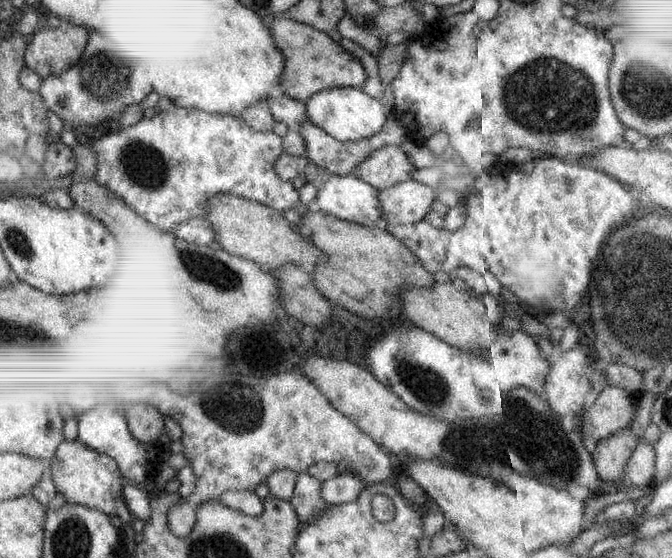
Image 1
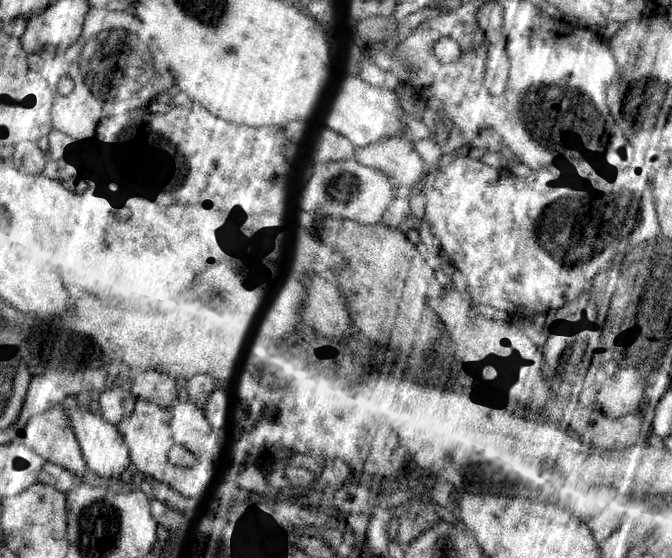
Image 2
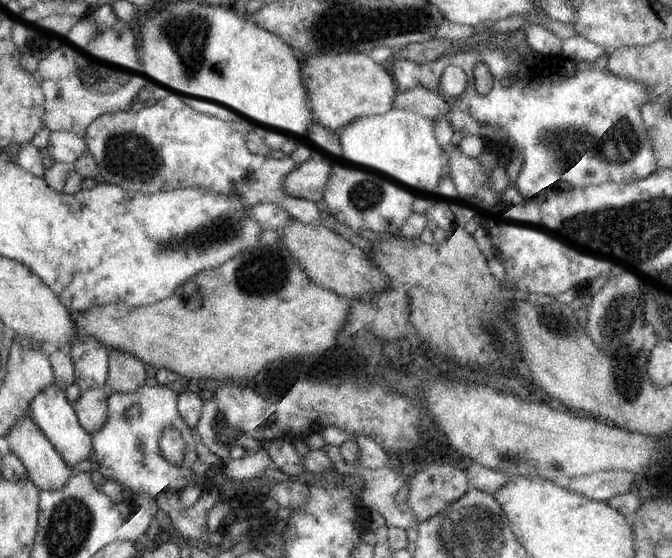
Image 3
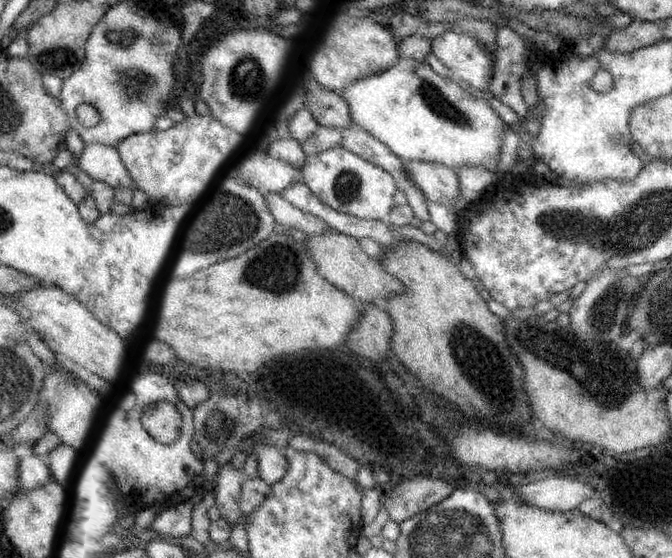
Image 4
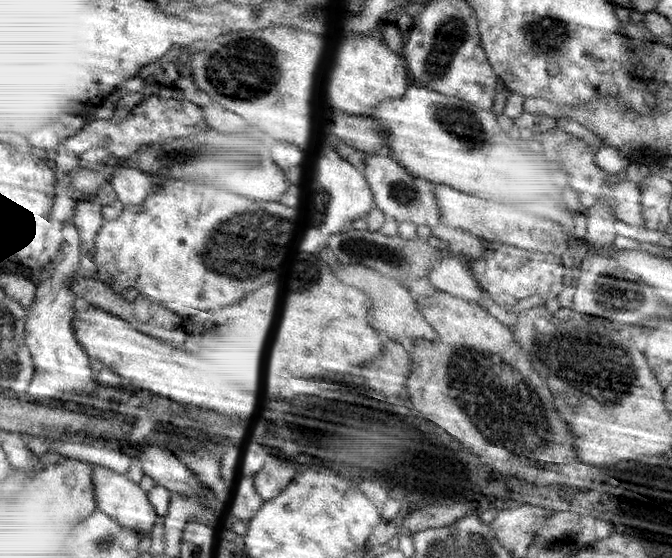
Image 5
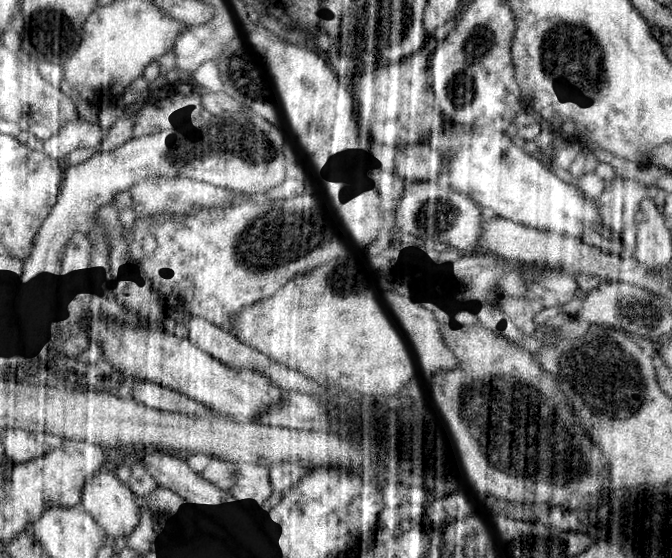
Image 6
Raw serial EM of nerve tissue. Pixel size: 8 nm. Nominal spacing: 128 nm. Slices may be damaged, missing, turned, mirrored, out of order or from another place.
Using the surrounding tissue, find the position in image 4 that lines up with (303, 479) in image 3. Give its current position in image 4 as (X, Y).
(277, 485)

